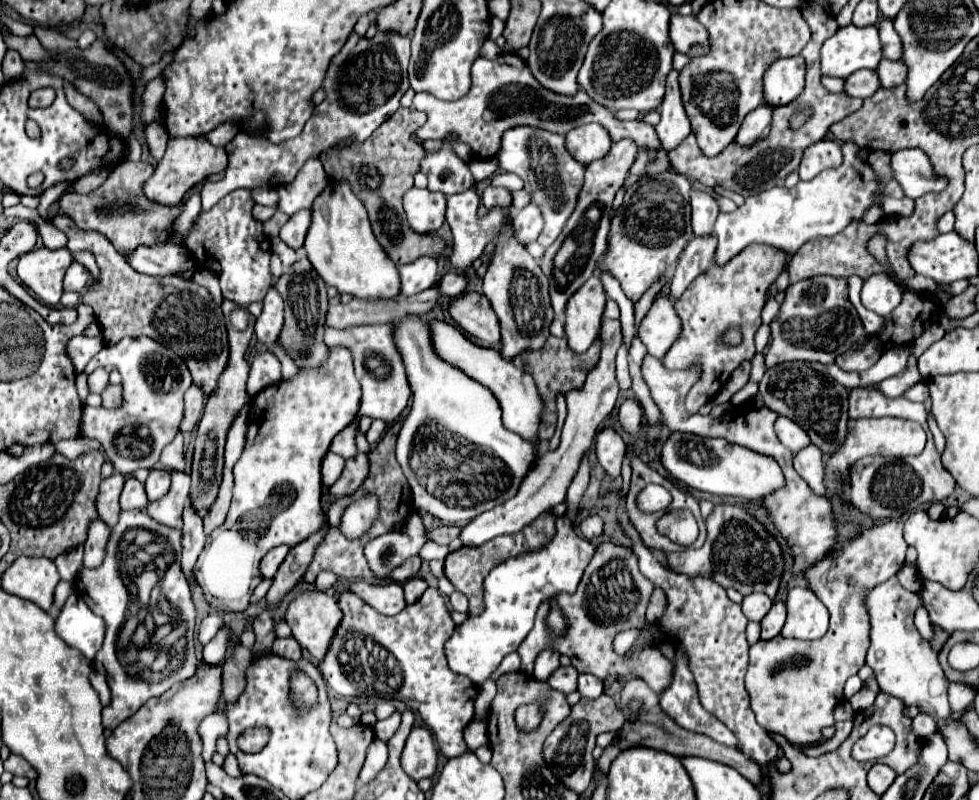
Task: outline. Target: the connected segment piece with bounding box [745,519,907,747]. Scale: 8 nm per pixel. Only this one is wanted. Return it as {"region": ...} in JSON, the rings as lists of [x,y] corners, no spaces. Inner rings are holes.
{"region":[[[891,519],[857,533],[843,549],[831,551],[807,569],[807,587],[829,609],[831,625],[817,641],[785,639],[779,635],[771,641],[757,641],[751,647],[745,687],[751,697],[751,709],[761,727],[783,735],[793,745],[807,747],[821,741],[823,727],[835,725],[833,709],[843,697],[843,685],[865,665],[871,627],[865,605],[867,593],[903,567],[905,551],[907,543],[903,539],[903,523]],[[793,655],[809,655],[811,661],[803,667],[791,667],[771,675],[773,667]]]}

